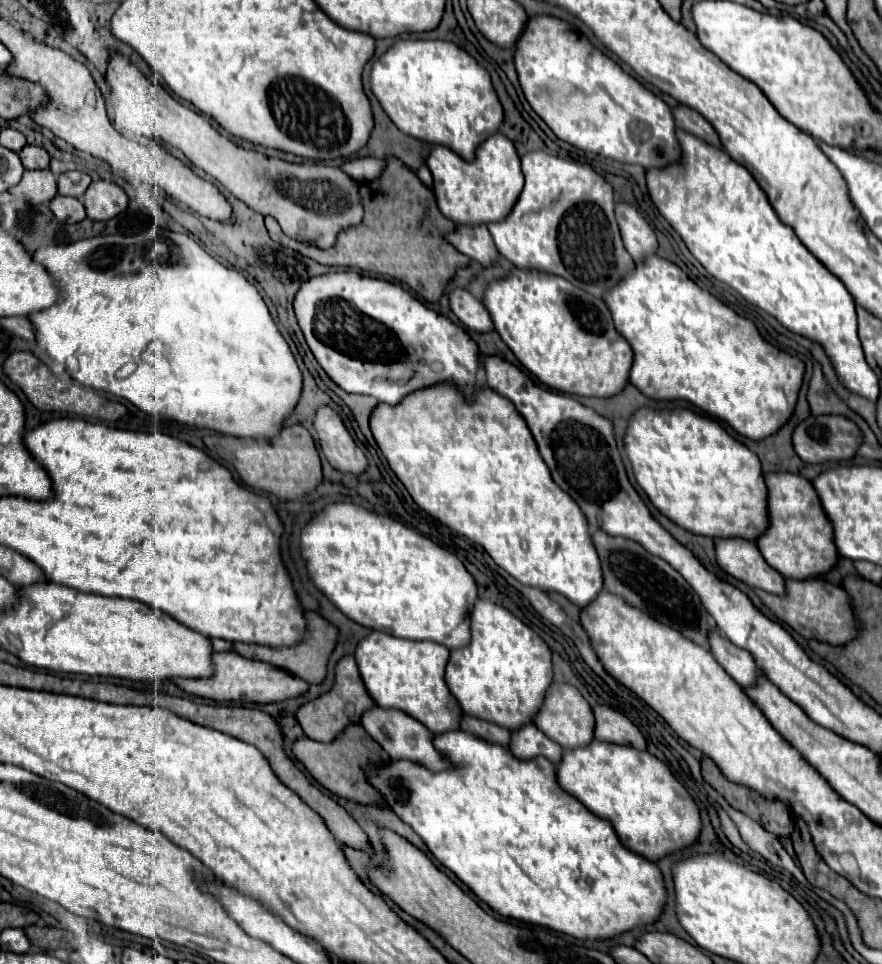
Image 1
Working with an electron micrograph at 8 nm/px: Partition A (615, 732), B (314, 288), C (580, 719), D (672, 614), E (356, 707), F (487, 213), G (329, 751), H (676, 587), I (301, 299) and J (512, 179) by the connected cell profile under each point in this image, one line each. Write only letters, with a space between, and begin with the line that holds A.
A
B I
C
D H
E
F J
G

